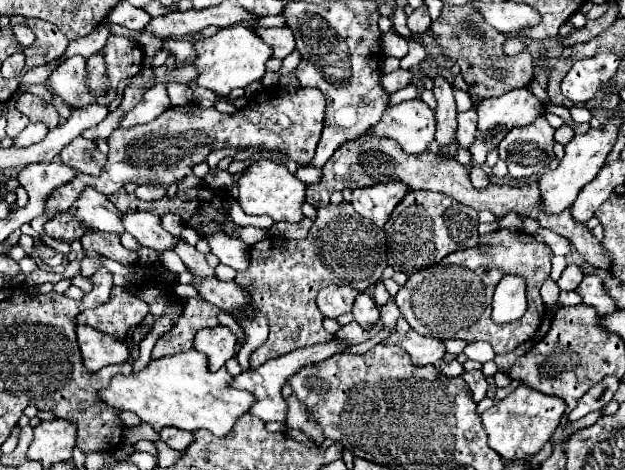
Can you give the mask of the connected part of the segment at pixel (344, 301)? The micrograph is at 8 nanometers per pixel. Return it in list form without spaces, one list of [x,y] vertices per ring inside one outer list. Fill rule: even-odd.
[[[325,287],[317,295],[317,307],[325,317],[339,317],[351,313],[353,301],[361,291],[353,287]]]

